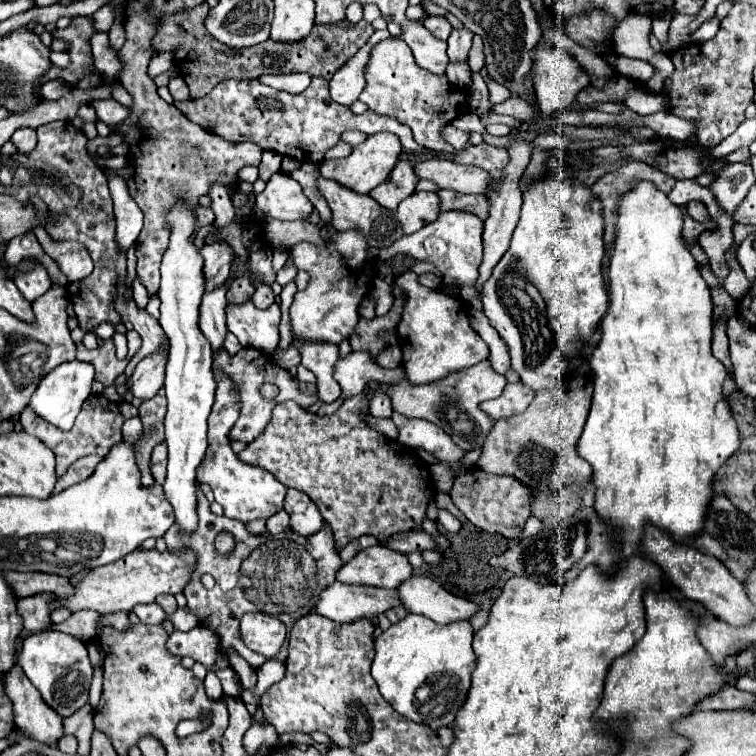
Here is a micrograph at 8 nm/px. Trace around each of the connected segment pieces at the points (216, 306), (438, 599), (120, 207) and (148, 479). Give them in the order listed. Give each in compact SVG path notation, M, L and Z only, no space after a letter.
M226 286L206 292L200 304L200 330L210 340L212 350L218 350L228 332L226 328Z
M430 576L408 578L398 588L398 594L412 614L422 614L438 624L470 620L480 610L476 602L450 594Z
M110 174L108 176L108 184L110 184L112 200L114 200L118 248L122 248L122 252L128 252L132 248L134 240L138 238L140 230L142 230L142 210L130 198L126 182L120 176Z
M162 390L152 400L142 402L138 408L138 416L142 420L142 434L140 440L134 444L134 456L144 484L154 484L148 464L152 448L164 440L164 424L162 424L164 414L166 414L166 396Z

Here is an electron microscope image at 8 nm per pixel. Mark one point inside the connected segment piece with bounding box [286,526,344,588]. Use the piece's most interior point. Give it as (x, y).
(321, 546)

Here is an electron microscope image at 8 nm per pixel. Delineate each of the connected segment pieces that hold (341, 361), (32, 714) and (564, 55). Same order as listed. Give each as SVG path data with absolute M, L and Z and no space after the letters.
M350 352L348 356L340 356L334 366L334 378L342 388L342 398L352 398L362 394L370 382L392 382L404 378L404 370L386 370L380 368L370 352Z
M14 666L6 676L2 676L6 684L6 694L14 704L14 722L16 732L24 738L32 738L46 746L56 746L64 736L62 718L48 708L40 696L40 692L26 680L20 666Z
M552 46L552 48L538 48L534 52L534 56L536 56L536 62L534 62L534 68L532 68L534 70L534 92L536 92L536 98L538 98L542 114L550 116L554 112L565 109L568 107L568 104L574 102L578 92L589 85L588 72L566 50L556 48L556 46Z

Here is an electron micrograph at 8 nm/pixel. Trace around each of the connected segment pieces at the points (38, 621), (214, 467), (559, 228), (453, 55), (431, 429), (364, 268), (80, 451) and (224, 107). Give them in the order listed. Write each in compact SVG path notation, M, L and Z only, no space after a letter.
M36 594L18 602L18 614L22 616L28 634L50 628L50 598L52 594Z
M214 372L214 378L216 378L216 384L218 384L216 402L214 402L210 418L208 418L208 442L210 442L208 452L212 454L212 458L206 458L202 462L202 466L198 468L198 482L204 482L212 488L214 498L224 508L226 516L236 518L240 522L250 522L250 520L256 520L256 518L266 520L272 514L282 510L286 486L280 484L268 470L244 464L232 452L228 434L230 434L230 428L234 426L234 422L238 420L240 398L238 398L238 390L236 390L234 382L226 374Z
M550 176L546 180L538 180L538 184L530 184L530 188L524 190L524 204L520 220L512 234L510 248L494 266L490 280L484 284L482 304L484 314L490 318L492 326L508 344L512 368L520 374L522 382L534 392L542 390L542 372L548 370L548 366L558 364L558 340L576 342L576 348L570 350L568 356L580 356L584 340L594 334L600 318L608 310L608 294L604 290L602 278L602 234L602 204L594 196L594 192L590 192L590 188L586 188L580 180L572 180L566 176Z
M464 26L452 28L452 34L448 36L448 58L450 60L466 60L468 50L472 44L472 32L466 30Z
M392 414L392 420L400 430L398 442L404 446L424 448L430 454L434 454L440 462L450 462L450 464L462 460L462 456L466 454L436 424L430 424L420 418L406 418L400 414Z
M354 230L336 232L326 244L316 246L310 242L298 242L290 248L290 258L296 268L310 274L308 288L296 292L290 306L292 332L298 342L332 342L340 344L350 336L358 324L358 304L364 298L370 280L374 278L372 264L368 262L368 240Z
M88 396L88 400L84 402L84 406L82 406L80 414L78 414L78 418L76 418L76 422L74 422L74 428L68 430L68 432L64 432L64 430L60 430L60 428L48 424L46 420L34 416L30 410L24 410L24 412L20 414L20 424L22 424L22 428L24 428L28 434L32 434L32 436L36 436L38 440L42 440L42 442L56 454L56 476L62 476L62 474L68 470L68 466L70 466L72 462L76 462L78 458L82 458L82 456L98 454L98 456L104 458L104 456L110 452L110 448L122 440L122 434L120 434L122 422L124 422L122 414L120 414L110 402L106 402L106 400L98 398L98 396Z
M322 76L312 78L312 84L300 94L274 90L260 84L258 80L224 80L200 100L174 104L194 124L222 136L228 142L254 142L262 150L272 150L290 158L294 156L300 162L320 164L324 160L324 154L340 140L340 134L346 130L360 130L368 136L376 132L392 132L400 138L406 150L424 150L414 142L410 128L406 128L392 116L380 116L372 110L356 116L350 112L350 108L334 104L334 100L330 100L328 80L324 80Z

